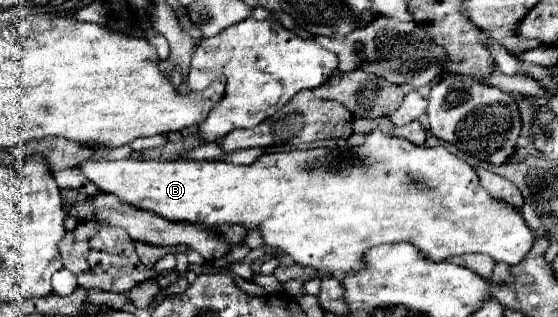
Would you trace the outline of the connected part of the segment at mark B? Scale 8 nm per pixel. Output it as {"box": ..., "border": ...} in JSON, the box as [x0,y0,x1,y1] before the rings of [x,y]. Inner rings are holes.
{"box":[80,131,536,277],"border":[[[380,131],[368,133],[364,137],[364,143],[356,145],[356,147],[316,147],[316,149],[308,149],[308,151],[268,153],[268,155],[260,155],[252,165],[230,165],[224,161],[192,161],[192,159],[188,159],[188,161],[186,159],[178,159],[178,161],[150,161],[150,159],[104,161],[104,159],[98,159],[98,161],[84,163],[80,169],[102,193],[114,193],[120,201],[136,205],[136,207],[146,209],[146,211],[152,211],[160,217],[168,217],[170,221],[184,221],[184,223],[196,223],[196,225],[232,223],[232,225],[242,225],[246,229],[246,233],[252,233],[258,229],[264,245],[272,247],[274,251],[278,251],[282,255],[288,255],[300,267],[316,269],[322,277],[342,277],[344,273],[364,269],[364,253],[376,245],[382,245],[382,243],[402,243],[404,241],[404,243],[416,245],[416,249],[420,249],[420,253],[424,253],[424,257],[428,257],[430,261],[446,261],[454,255],[464,255],[464,253],[484,253],[484,255],[490,255],[494,261],[518,263],[530,251],[530,247],[536,239],[536,233],[532,229],[528,229],[520,211],[516,211],[514,207],[510,207],[502,201],[492,199],[478,185],[478,175],[468,163],[464,163],[462,159],[458,159],[456,155],[446,151],[444,147],[418,147],[406,139],[388,137]]]}

